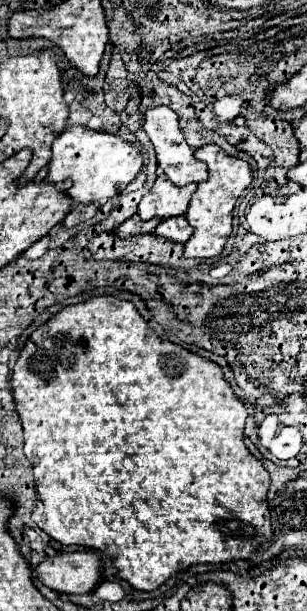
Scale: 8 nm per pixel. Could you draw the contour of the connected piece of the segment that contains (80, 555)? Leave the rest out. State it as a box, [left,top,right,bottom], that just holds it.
[36,551,102,593]

